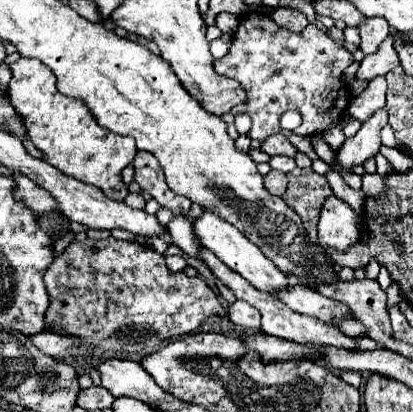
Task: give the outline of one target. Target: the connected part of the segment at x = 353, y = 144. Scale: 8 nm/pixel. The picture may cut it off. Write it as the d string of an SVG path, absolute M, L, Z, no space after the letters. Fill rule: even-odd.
M377 109L373 113L373 117L369 117L361 129L357 131L355 137L349 139L349 143L345 143L341 147L341 151L337 153L339 161L343 167L351 169L353 165L361 165L365 159L375 157L379 147L381 147L381 139L379 139L379 131L381 127L387 125L387 109Z

